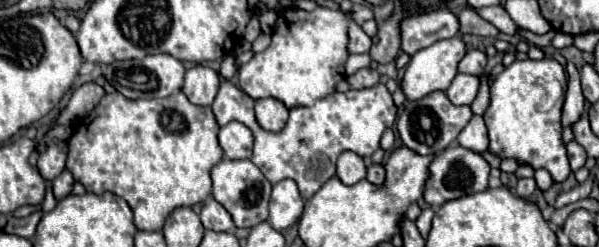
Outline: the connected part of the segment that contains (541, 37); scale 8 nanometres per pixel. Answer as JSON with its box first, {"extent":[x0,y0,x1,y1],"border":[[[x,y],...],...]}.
{"extent":[518,29,554,48],"border":[[[526,29],[518,30],[518,34],[524,38],[524,40],[528,40],[528,42],[532,42],[532,44],[536,44],[536,46],[540,46],[540,48],[544,48],[544,46],[548,46],[550,42],[552,42],[552,38],[554,38],[554,30],[550,30],[548,34],[534,34],[534,32],[528,32]]]}

